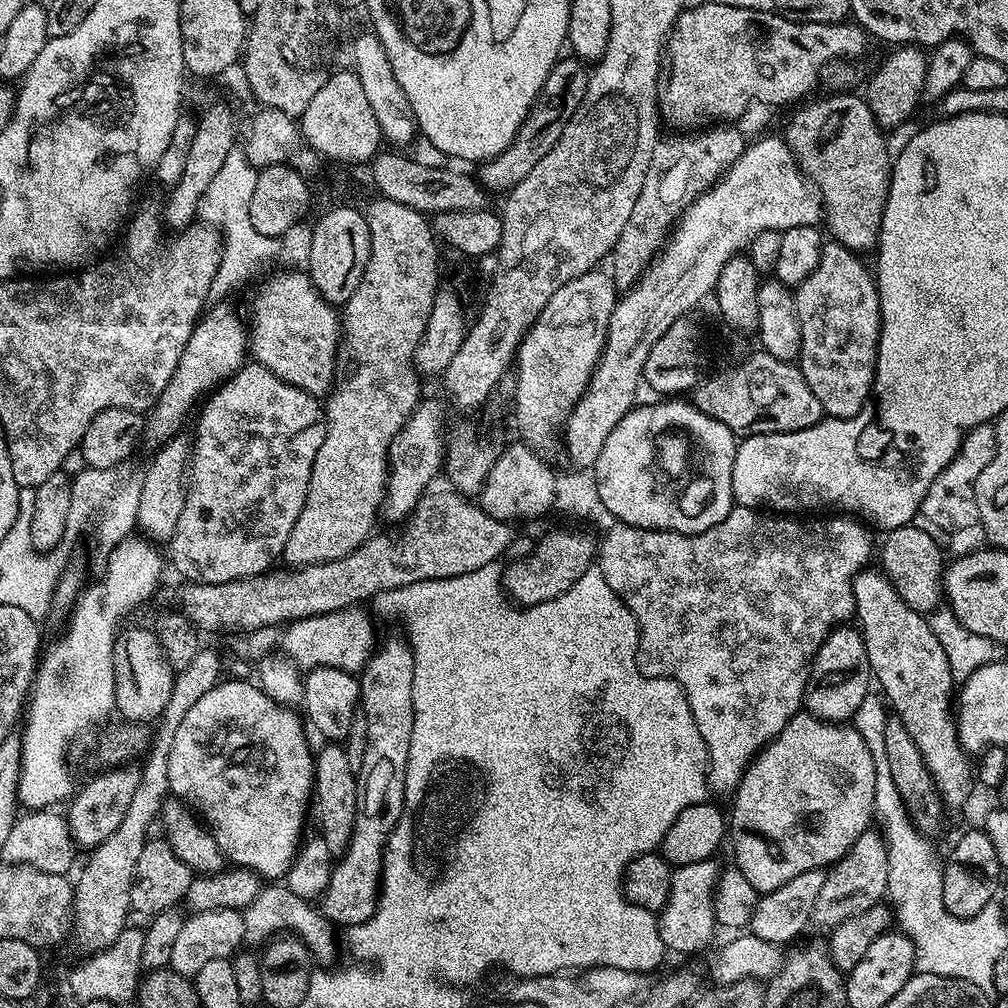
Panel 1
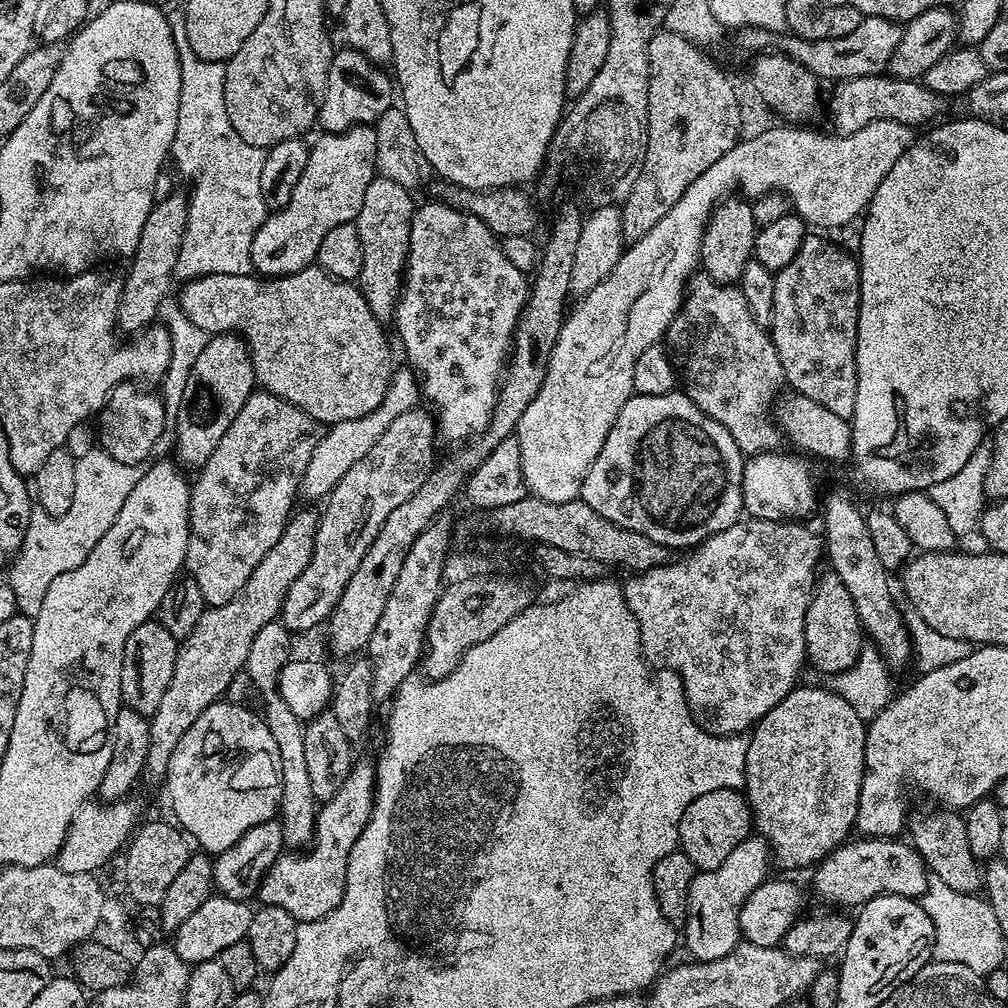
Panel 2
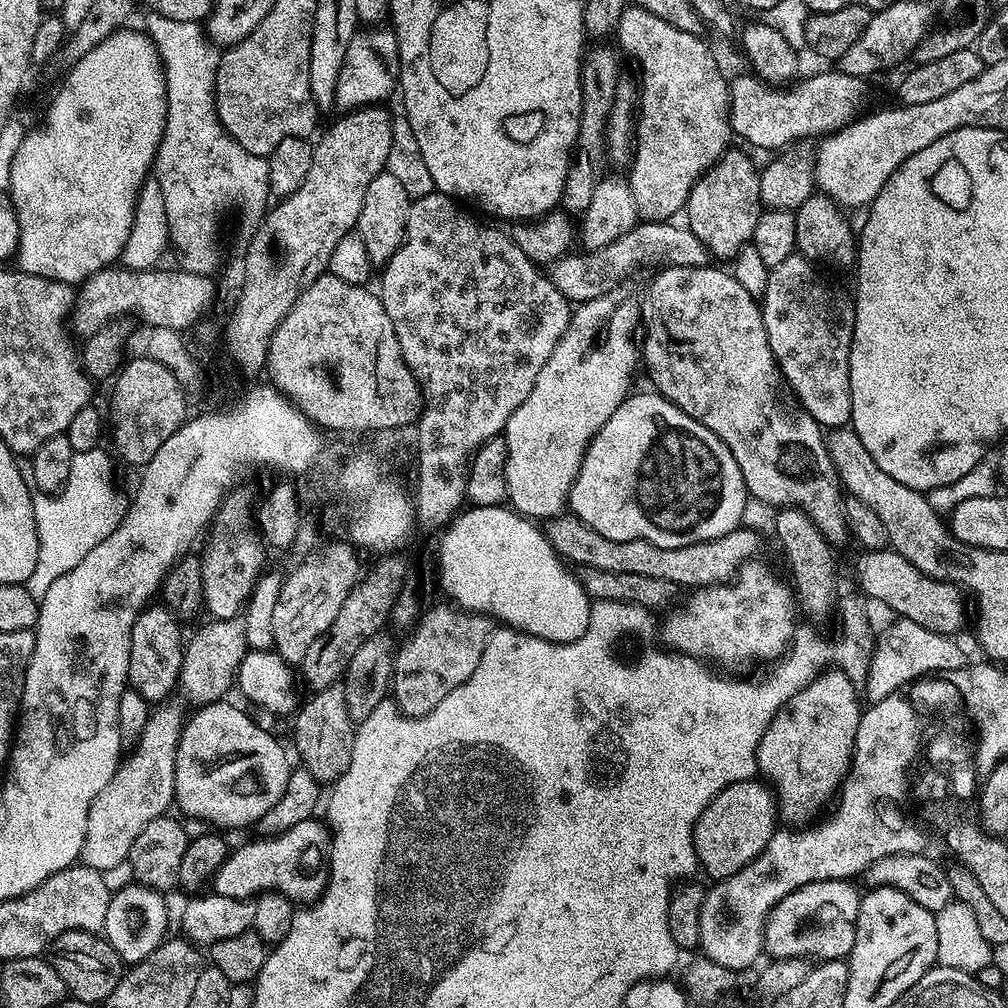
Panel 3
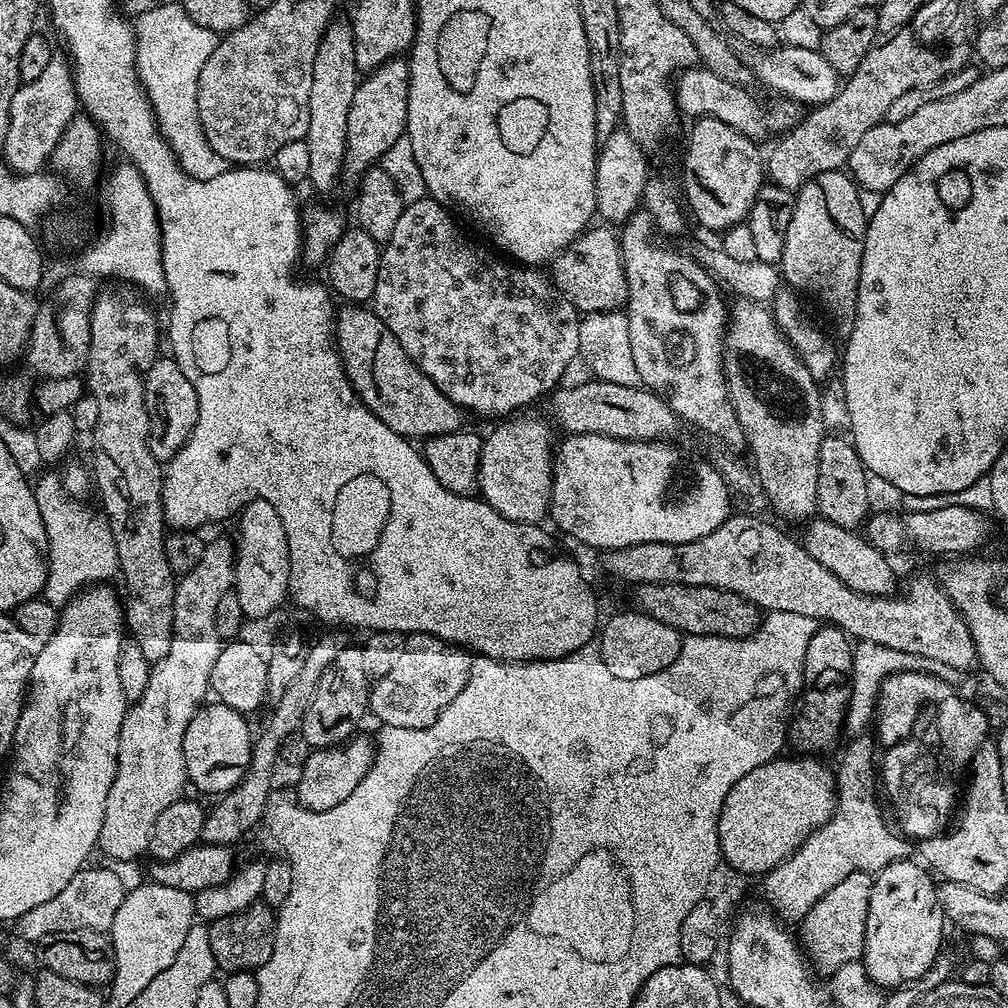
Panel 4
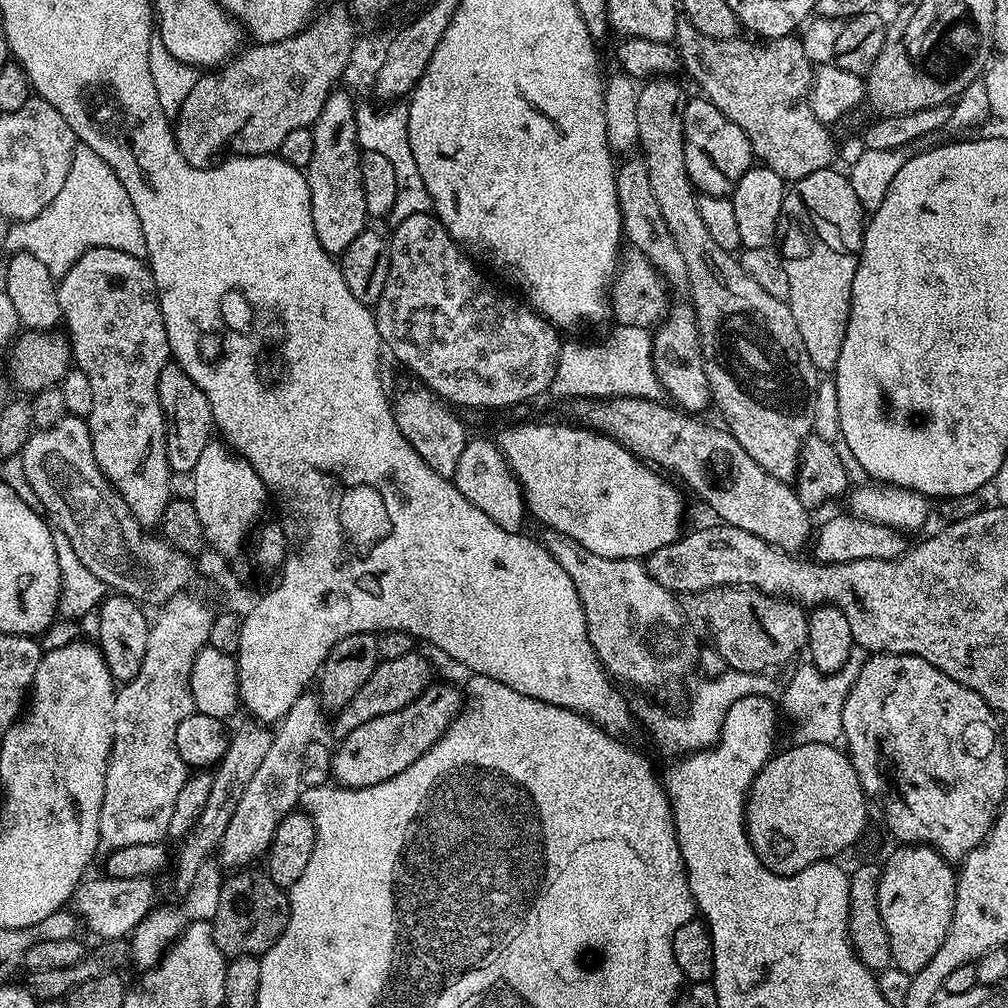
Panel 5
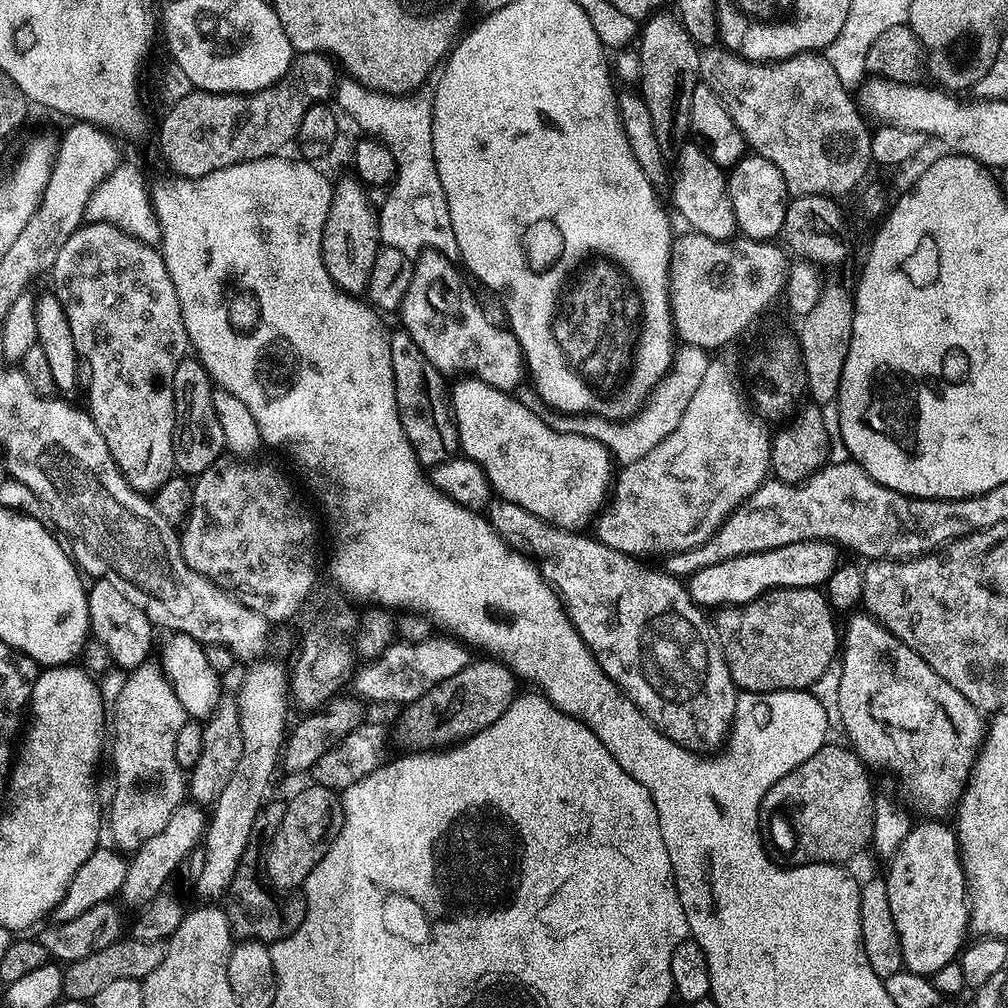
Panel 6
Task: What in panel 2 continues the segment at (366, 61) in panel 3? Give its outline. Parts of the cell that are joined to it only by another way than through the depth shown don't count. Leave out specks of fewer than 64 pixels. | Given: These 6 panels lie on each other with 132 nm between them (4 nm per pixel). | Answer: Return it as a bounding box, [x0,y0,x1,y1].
[318,46,394,133]

